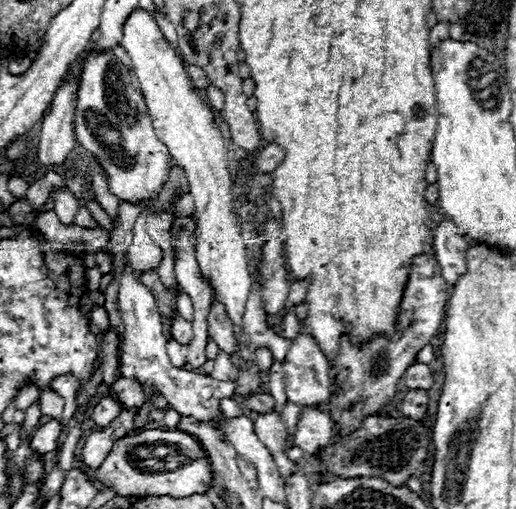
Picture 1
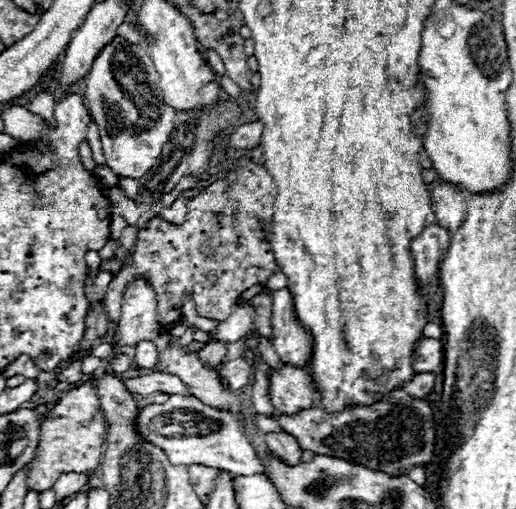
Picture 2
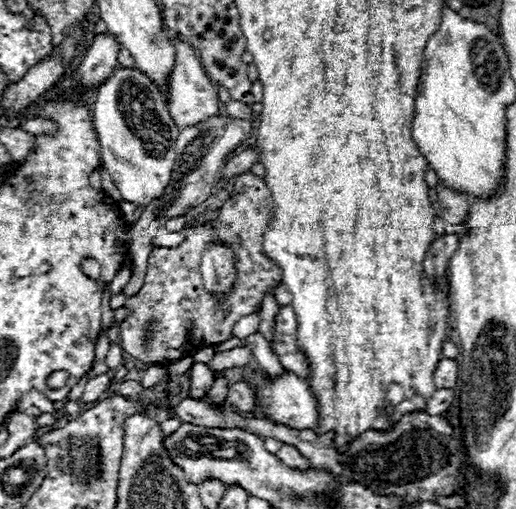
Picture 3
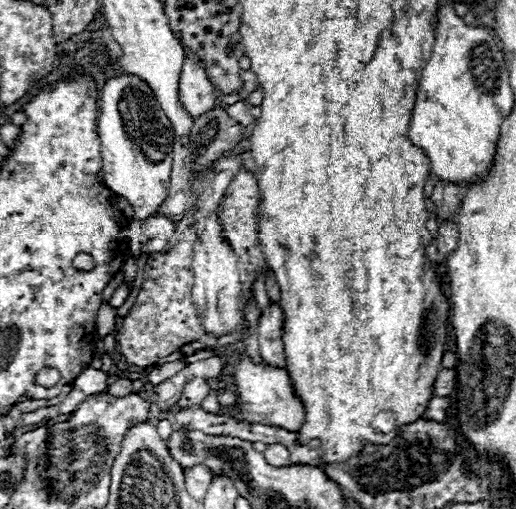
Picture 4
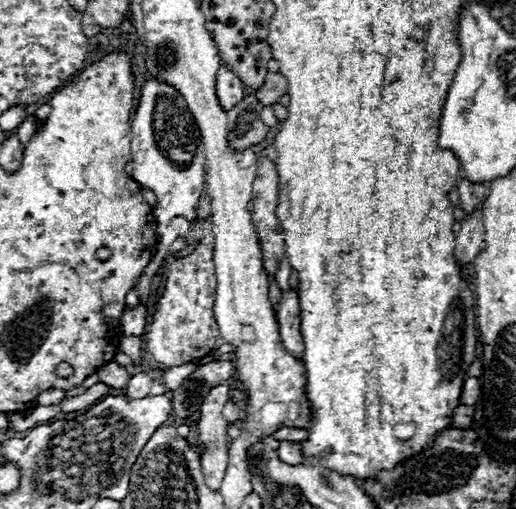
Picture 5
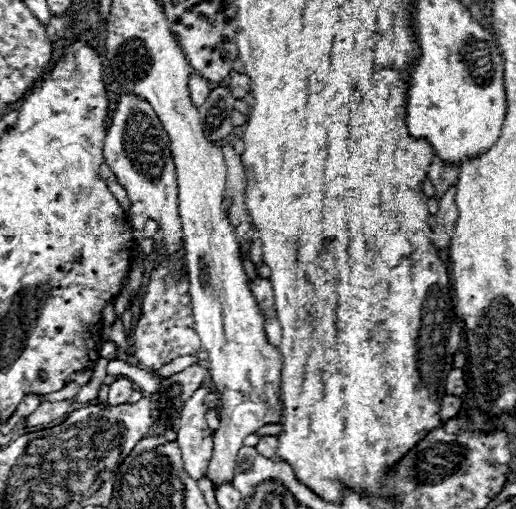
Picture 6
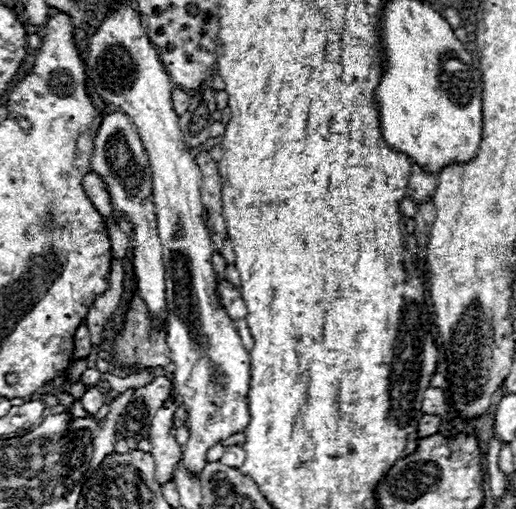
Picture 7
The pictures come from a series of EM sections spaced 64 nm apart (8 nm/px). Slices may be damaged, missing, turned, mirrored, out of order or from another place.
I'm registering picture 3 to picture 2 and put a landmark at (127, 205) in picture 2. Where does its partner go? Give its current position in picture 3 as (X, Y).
(135, 230)

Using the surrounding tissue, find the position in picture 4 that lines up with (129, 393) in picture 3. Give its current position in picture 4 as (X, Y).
(121, 392)

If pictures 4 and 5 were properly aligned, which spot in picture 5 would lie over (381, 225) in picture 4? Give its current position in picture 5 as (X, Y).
(407, 231)

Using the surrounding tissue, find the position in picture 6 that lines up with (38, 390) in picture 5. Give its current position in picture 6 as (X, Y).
(18, 398)

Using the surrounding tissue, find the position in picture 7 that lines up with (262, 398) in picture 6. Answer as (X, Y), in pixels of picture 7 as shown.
(232, 411)

